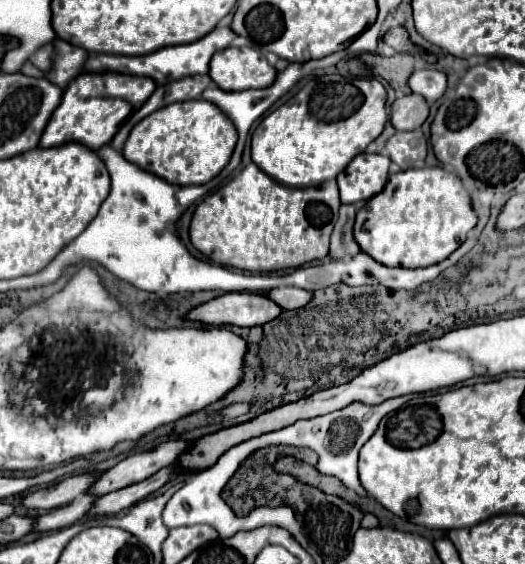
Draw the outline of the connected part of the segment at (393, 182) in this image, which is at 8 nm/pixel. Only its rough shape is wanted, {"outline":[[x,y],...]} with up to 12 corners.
{"outline":[[440,167],[390,175],[356,213],[378,263],[440,263],[476,221]]}

